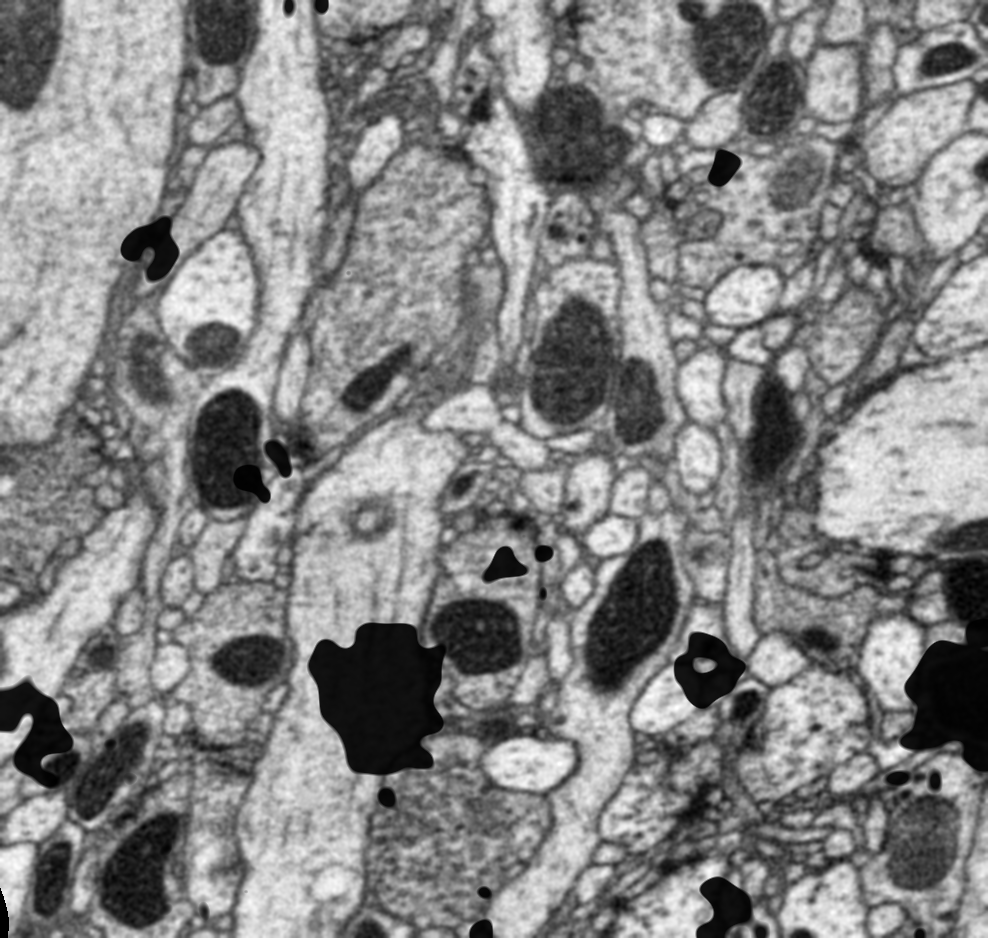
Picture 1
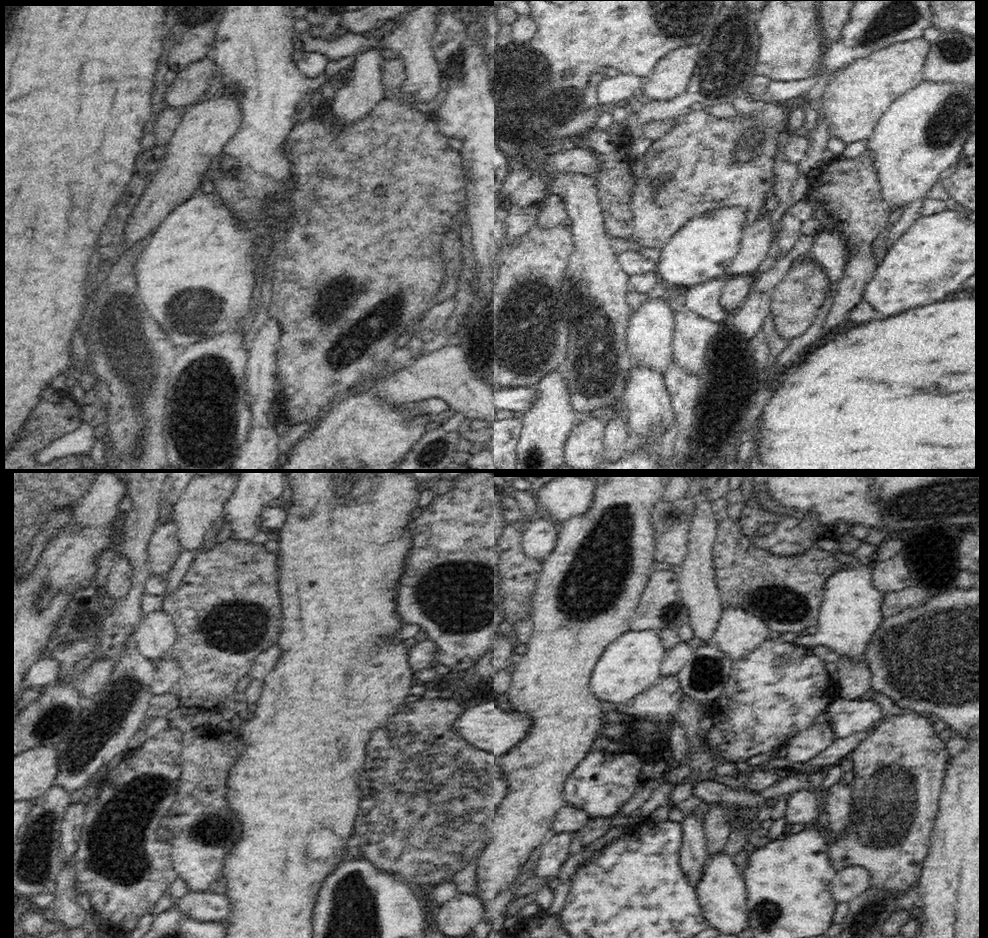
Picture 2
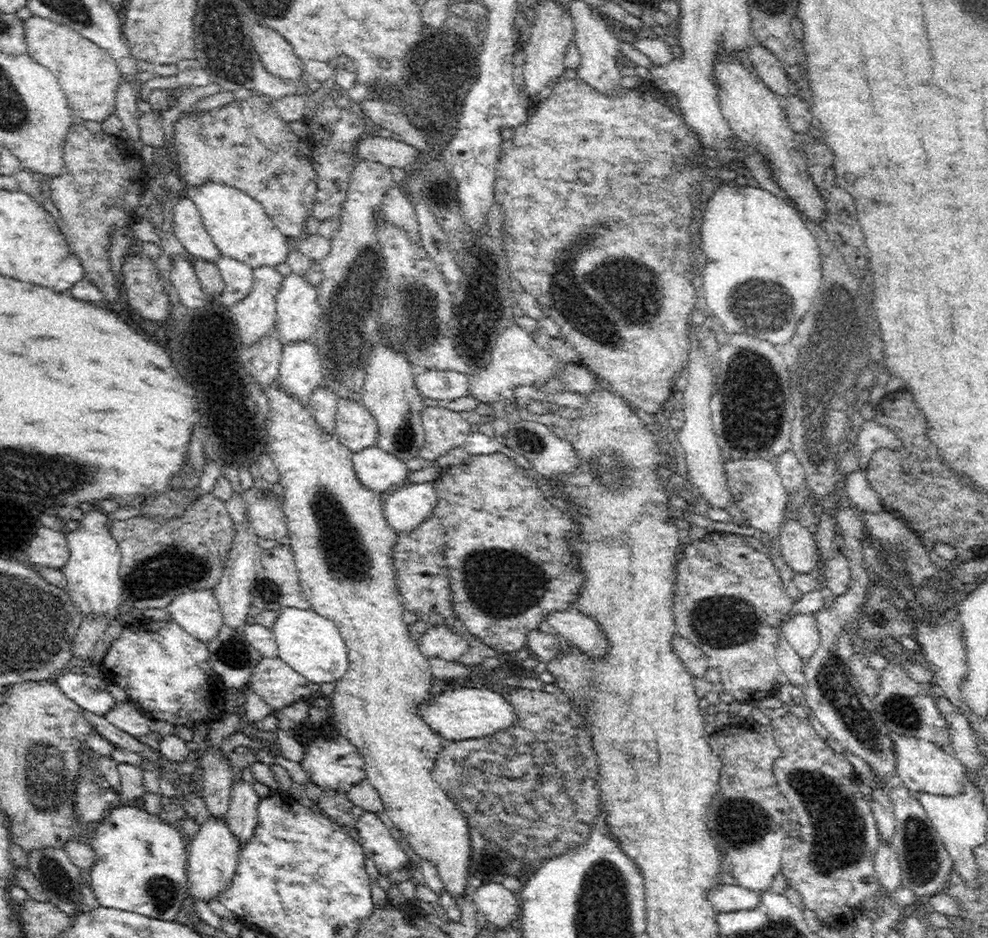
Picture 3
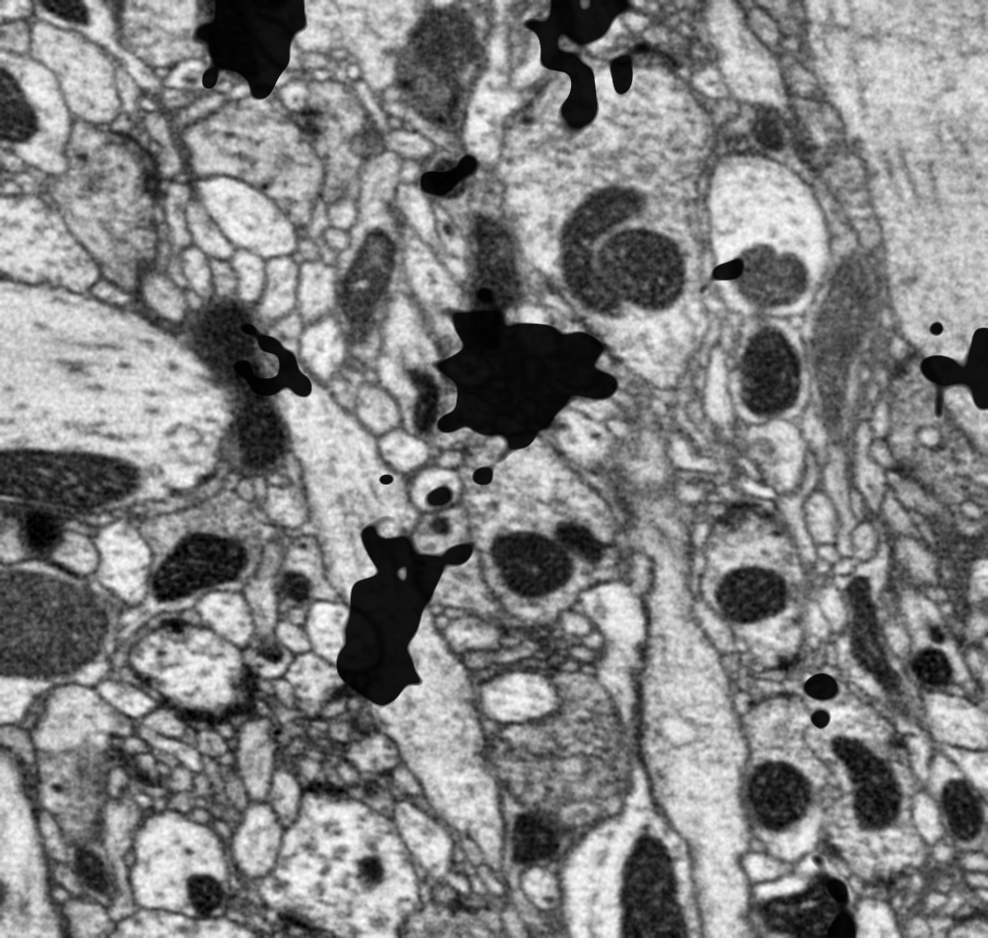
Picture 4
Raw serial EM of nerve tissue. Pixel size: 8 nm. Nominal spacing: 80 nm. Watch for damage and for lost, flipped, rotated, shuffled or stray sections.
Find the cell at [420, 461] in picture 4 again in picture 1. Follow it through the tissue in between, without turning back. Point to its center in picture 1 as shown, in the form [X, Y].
[613, 537]

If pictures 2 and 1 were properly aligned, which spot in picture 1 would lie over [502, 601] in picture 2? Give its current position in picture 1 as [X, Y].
[539, 635]

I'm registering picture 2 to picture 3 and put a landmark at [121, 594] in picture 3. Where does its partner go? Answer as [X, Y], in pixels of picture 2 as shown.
[817, 622]

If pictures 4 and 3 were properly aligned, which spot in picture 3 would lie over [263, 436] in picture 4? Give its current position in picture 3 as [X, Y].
[242, 441]

